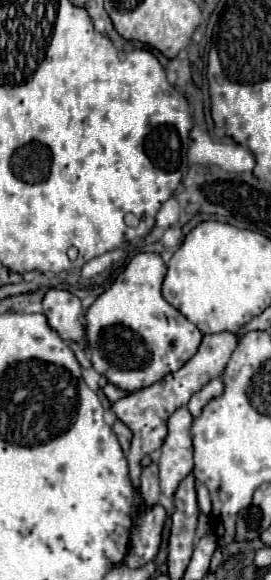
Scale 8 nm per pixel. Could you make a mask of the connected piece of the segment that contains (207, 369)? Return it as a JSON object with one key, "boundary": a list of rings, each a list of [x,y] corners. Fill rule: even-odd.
{"boundary":[[[219,332],[219,334],[207,334],[199,346],[199,352],[177,372],[167,374],[163,380],[159,380],[157,384],[143,388],[139,392],[133,392],[125,398],[121,398],[119,402],[113,402],[111,410],[115,412],[115,416],[125,422],[129,426],[129,430],[133,432],[133,442],[131,442],[131,452],[127,456],[129,460],[129,474],[131,474],[131,482],[135,486],[135,490],[139,488],[139,476],[141,476],[141,460],[155,452],[157,448],[163,446],[165,436],[167,436],[167,420],[169,416],[185,406],[189,402],[189,398],[199,392],[209,380],[217,378],[223,374],[225,364],[229,362],[233,350],[237,348],[237,334],[233,332]]]}

